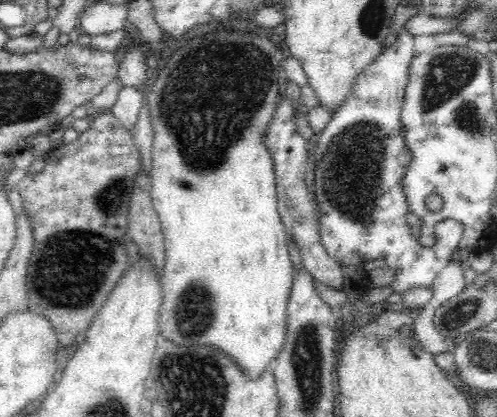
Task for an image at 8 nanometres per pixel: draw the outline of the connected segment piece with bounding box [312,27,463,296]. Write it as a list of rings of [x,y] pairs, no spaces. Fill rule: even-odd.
[[[404,27],[398,33],[393,32],[390,48],[382,56],[378,56],[355,80],[353,89],[345,100],[346,104],[338,112],[334,112],[326,128],[316,137],[312,195],[318,207],[321,241],[331,258],[338,261],[340,266],[348,267],[360,276],[356,286],[361,295],[367,292],[369,276],[376,268],[391,268],[395,271],[395,276],[389,284],[392,293],[403,296],[413,287],[431,290],[433,280],[450,262],[456,244],[462,237],[462,224],[454,219],[446,219],[436,223],[436,242],[432,248],[428,248],[422,246],[412,235],[410,224],[406,221],[406,214],[410,209],[403,189],[403,180],[411,152],[401,123],[401,109],[414,50],[414,37]]]

